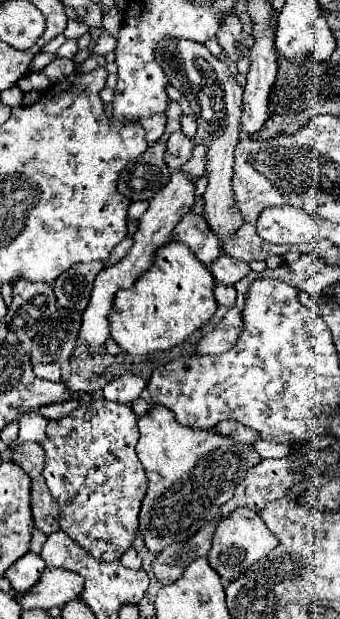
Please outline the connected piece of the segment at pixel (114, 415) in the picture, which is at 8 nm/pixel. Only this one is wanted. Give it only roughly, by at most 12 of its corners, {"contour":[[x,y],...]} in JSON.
{"contour":[[132,408],[50,420],[44,478],[60,528],[120,558],[146,494]]}

